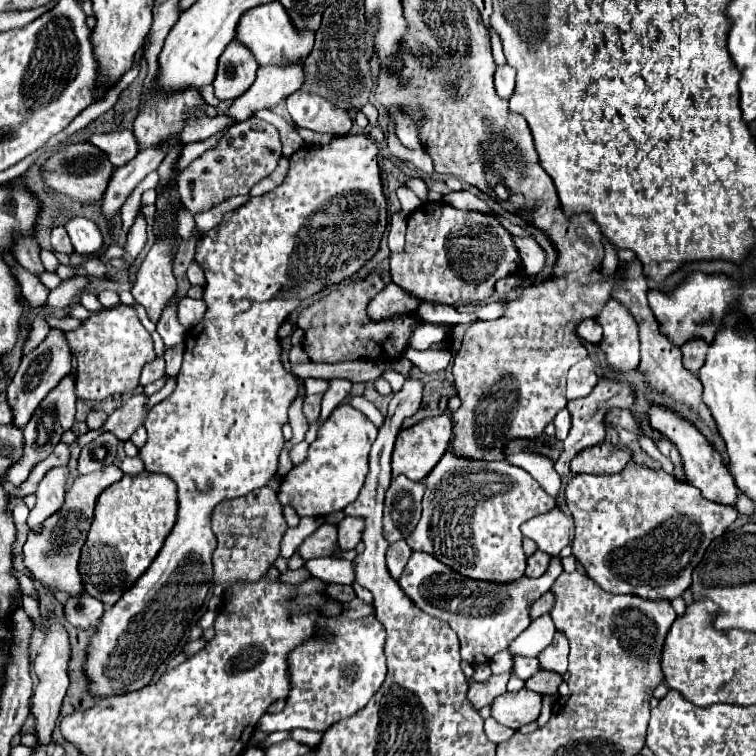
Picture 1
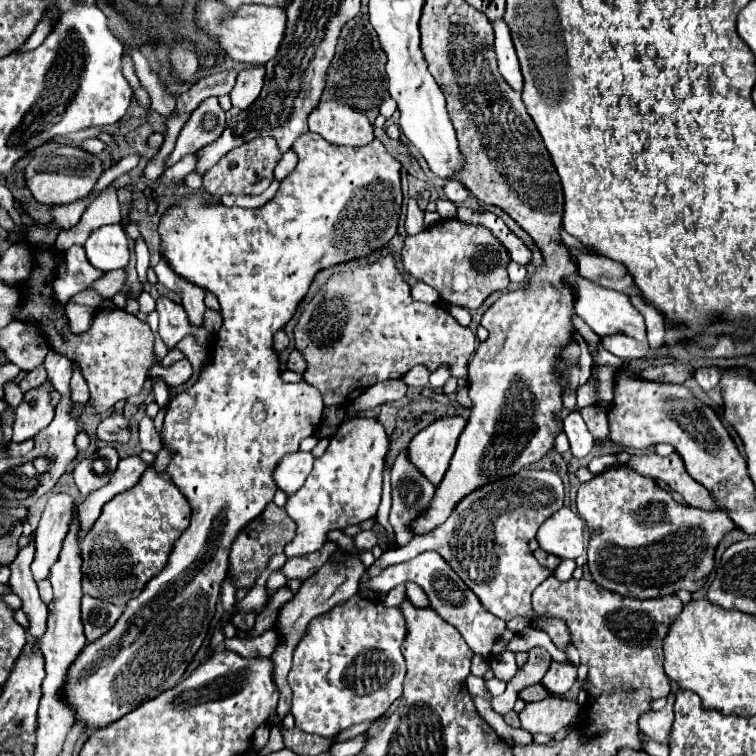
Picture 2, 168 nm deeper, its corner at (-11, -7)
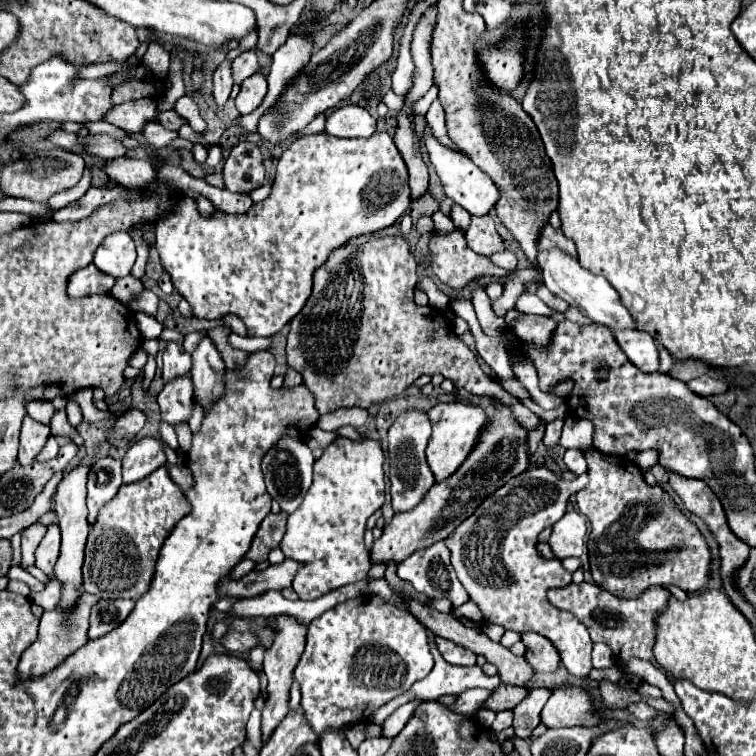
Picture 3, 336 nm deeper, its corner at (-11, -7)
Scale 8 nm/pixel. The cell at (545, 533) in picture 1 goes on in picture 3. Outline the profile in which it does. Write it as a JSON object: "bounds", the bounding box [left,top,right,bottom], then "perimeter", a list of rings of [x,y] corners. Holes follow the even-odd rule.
{"bounds":[548,511,586,559],"perimeter":[[[568,511],[560,521],[552,525],[552,535],[548,543],[558,559],[580,557],[584,553],[584,535],[586,535],[584,517],[576,511]]]}

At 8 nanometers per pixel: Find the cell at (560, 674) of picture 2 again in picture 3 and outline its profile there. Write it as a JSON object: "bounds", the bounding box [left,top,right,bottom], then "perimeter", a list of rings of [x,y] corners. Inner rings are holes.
{"bounds":[514,687,552,737],"perimeter":[[[538,687],[538,689],[532,689],[530,695],[520,705],[516,705],[516,709],[514,709],[516,737],[528,737],[530,731],[540,723],[542,705],[548,701],[550,695],[552,695],[552,689]]]}

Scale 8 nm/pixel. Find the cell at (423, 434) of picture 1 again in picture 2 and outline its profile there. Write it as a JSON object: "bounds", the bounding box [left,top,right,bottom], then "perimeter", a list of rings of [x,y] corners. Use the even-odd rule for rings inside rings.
{"bounds":[410,415,468,485],"perimeter":[[[444,415],[410,441],[410,461],[428,477],[430,483],[438,485],[442,481],[466,423],[468,419],[462,415]]]}

